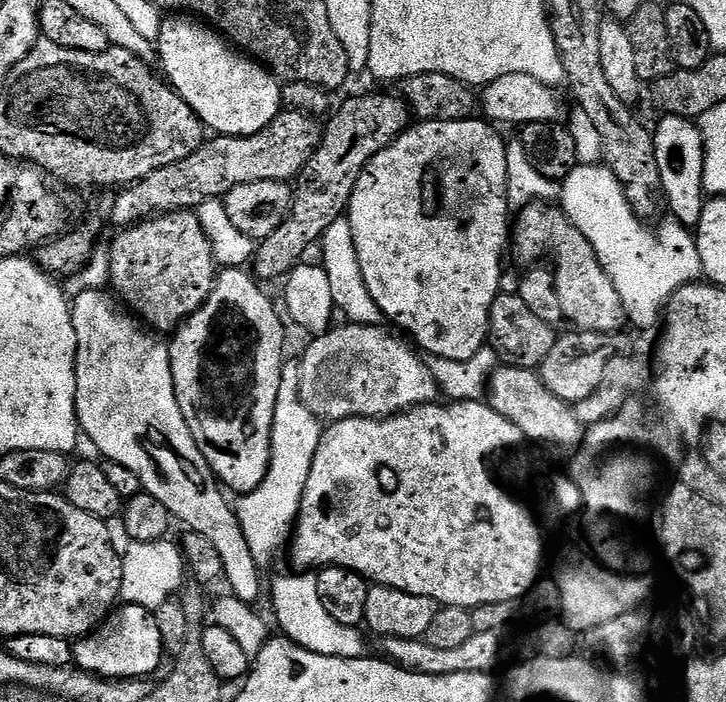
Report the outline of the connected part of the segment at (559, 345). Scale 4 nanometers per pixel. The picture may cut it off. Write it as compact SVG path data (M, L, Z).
M568 330L554 342L554 350L544 359L542 375L545 386L567 404L575 406L582 398L590 398L604 381L604 367L614 356L621 355L619 335L611 332Z

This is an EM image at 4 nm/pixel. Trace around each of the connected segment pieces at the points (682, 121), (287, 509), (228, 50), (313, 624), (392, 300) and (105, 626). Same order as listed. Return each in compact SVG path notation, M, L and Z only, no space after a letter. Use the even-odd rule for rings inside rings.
M686 116L659 117L660 125L655 125L652 141L654 154L658 158L660 190L666 206L673 211L679 224L694 226L702 218L706 193L704 190L704 133L695 119Z
M285 367L274 406L272 427L272 453L268 473L253 492L243 493L235 501L234 511L246 536L250 554L261 566L276 556L276 551L289 541L300 512L302 494L306 490L306 478L310 478L310 466L314 466L314 454L320 445L321 421L306 407L300 397L300 373L295 367Z
M192 18L172 19L176 20L165 19L160 31L158 60L160 56L160 64L164 67L163 75L167 83L171 84L172 89L187 102L190 110L194 110L194 114L203 122L205 129L221 136L253 136L258 134L258 130L270 126L270 122L282 110L281 81L273 76L265 65L233 47L207 23L197 22Z
M296 574L300 576L280 576L272 584L272 608L276 611L276 620L285 637L310 650L314 654L333 656L334 658L361 659L368 648L364 641L365 633L360 628L342 626L326 614L322 598L318 598L318 582L315 575Z
M483 118L458 122L425 120L413 123L394 143L386 146L386 150L382 150L368 162L354 186L354 194L348 203L346 219L350 222L350 234L354 234L354 250L358 250L358 264L371 297L378 304L383 317L387 321L396 320L398 327L405 328L413 336L411 339L415 347L428 356L468 360L474 358L478 350L482 350L489 343L490 310L501 293L499 278L506 268L504 248L506 252L510 244L510 205L507 196L508 145L505 138L500 137L495 131L499 132Z
M121 603L96 631L77 639L74 644L75 667L92 676L101 676L103 680L134 680L151 677L151 672L159 666L160 659L165 659L165 656L162 636L158 632L153 613L137 604Z

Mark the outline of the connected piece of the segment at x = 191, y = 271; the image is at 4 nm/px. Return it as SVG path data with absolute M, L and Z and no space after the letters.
M192 210L166 212L141 220L139 224L133 224L117 232L120 233L117 234L116 241L113 242L108 252L108 278L111 291L149 329L157 333L175 333L176 329L185 320L190 319L206 302L210 290L216 284L218 275L216 258L200 225L199 215Z

